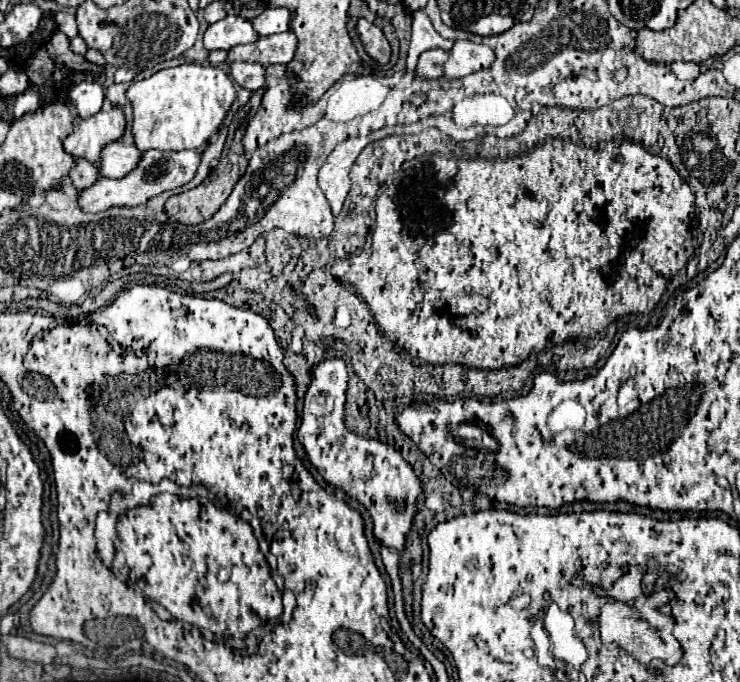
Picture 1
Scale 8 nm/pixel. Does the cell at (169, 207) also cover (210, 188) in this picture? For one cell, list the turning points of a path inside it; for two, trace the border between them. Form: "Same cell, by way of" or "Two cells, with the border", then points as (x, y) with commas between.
Same cell, by way of (178, 215)

